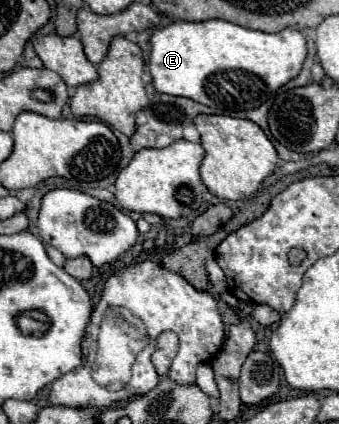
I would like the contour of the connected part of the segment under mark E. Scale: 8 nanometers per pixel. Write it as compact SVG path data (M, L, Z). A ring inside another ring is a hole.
M180 19L172 21L168 27L156 29L152 33L150 47L152 51L148 57L148 69L158 93L188 97L202 105L224 111L248 111L260 107L278 87L282 87L300 73L306 59L306 39L294 27L288 27L280 33L264 33L222 19L210 19L200 23Z

